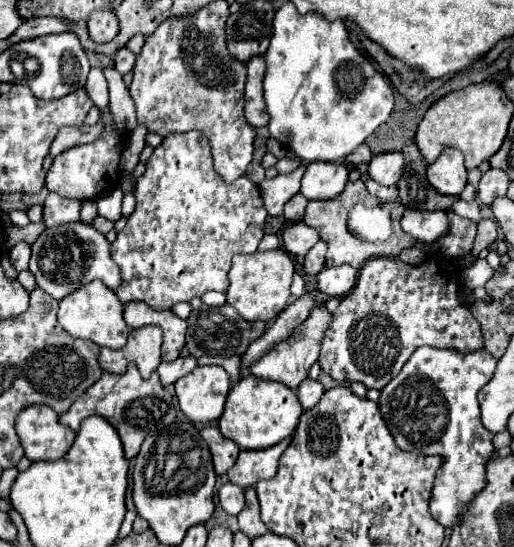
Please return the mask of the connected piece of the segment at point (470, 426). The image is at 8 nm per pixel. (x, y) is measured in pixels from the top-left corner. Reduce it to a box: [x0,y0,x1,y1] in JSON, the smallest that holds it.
[378,345,496,527]

